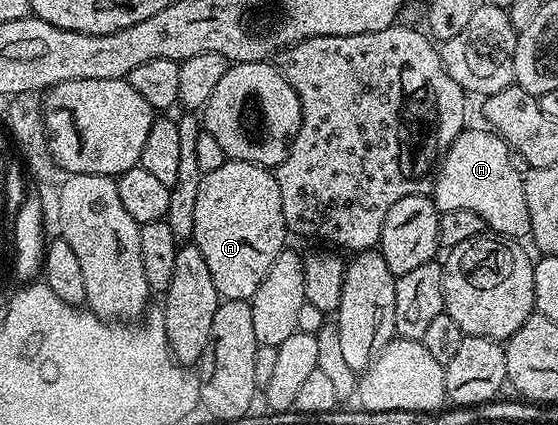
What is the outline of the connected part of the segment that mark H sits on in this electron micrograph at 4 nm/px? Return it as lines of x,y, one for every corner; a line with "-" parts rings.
480,128
462,129
445,150
431,190
433,201
442,213
475,211
494,234
506,239
528,238
531,215
527,211
527,195
521,186
522,170
513,166
515,157
505,140
488,128

